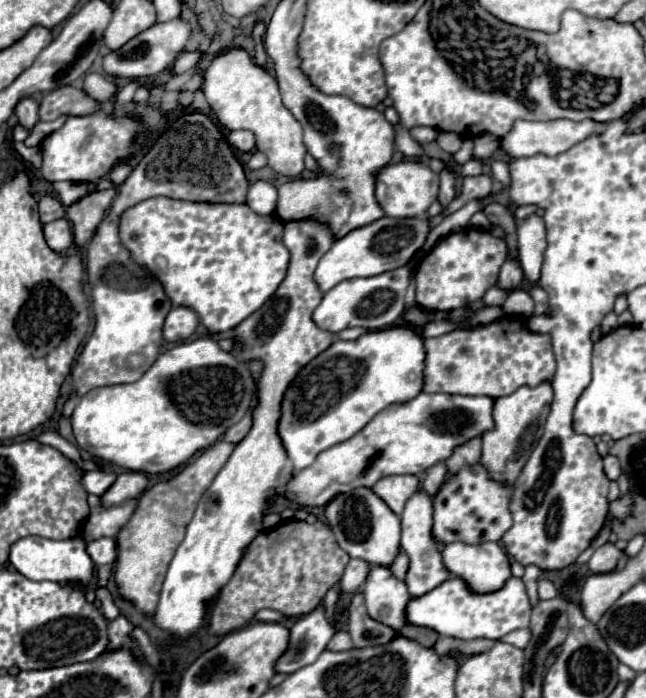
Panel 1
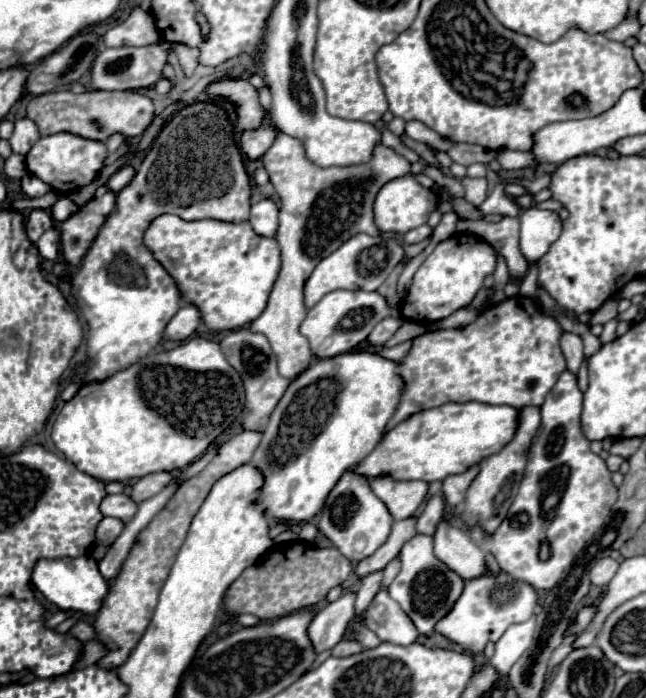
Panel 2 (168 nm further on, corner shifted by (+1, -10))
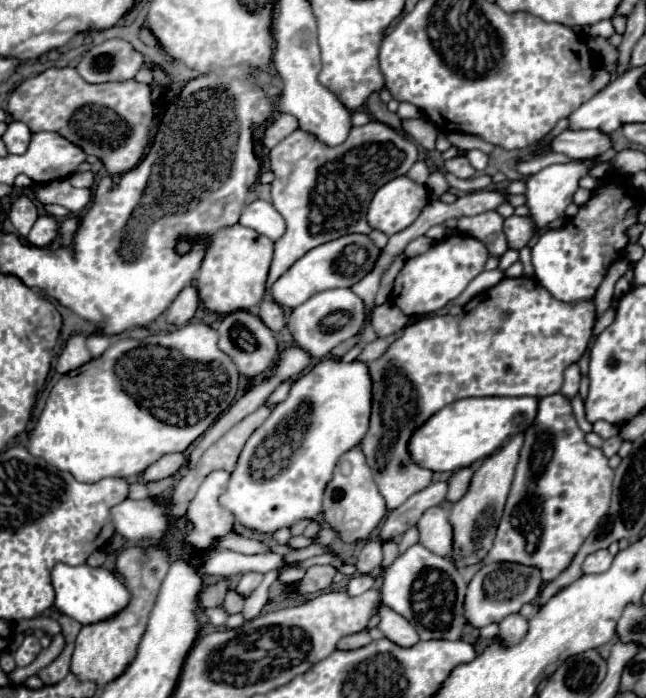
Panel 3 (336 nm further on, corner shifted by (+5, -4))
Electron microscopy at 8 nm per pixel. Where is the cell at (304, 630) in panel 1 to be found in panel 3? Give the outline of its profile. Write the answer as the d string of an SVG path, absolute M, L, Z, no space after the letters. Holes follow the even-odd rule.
M361 574L361 576L353 576L347 584L347 594L349 596L359 596L363 592L367 592L373 586L373 576L371 574Z

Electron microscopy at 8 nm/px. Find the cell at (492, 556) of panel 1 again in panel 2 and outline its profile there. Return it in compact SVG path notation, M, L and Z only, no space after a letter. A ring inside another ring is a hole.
M443 518L433 534L435 556L461 578L477 578L487 574L483 550L455 522Z

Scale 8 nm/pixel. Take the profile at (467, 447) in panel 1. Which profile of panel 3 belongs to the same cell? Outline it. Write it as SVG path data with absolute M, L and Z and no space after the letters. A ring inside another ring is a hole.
M459 468L457 472L453 472L453 476L447 480L447 484L449 484L447 502L453 504L467 492L467 486L471 482L471 474L473 474L473 468Z

